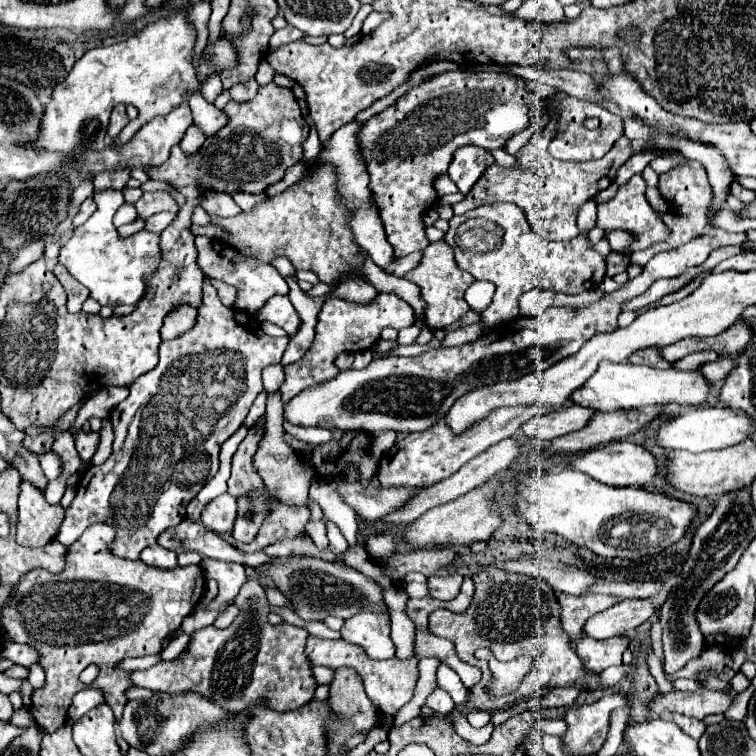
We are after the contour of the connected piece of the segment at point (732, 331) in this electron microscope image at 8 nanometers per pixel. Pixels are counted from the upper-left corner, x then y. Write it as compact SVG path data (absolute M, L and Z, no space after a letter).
M738 319L732 327L728 327L718 337L688 337L680 339L674 345L660 347L660 353L674 363L676 359L694 353L694 351L716 351L720 357L730 357L734 353L740 353L744 345L754 337L754 329L744 321Z

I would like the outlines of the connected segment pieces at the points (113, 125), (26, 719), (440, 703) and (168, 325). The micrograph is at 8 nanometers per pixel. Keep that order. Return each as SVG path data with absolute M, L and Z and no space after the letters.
M116 105L114 111L112 111L112 117L110 117L110 125L108 125L108 135L110 137L116 137L122 127L128 123L128 115L126 115L126 107L124 105Z
M20 707L18 711L14 711L14 715L10 717L10 723L16 725L16 727L30 727L34 723L30 711L26 707Z
M436 689L428 699L426 699L426 705L430 709L434 709L436 713L442 713L442 715L448 715L452 709L454 709L454 701L450 699L450 695L446 691L440 691Z
M182 303L176 305L166 317L164 317L164 325L160 329L162 339L174 339L178 335L182 335L186 329L194 326L194 319L196 319L196 307Z

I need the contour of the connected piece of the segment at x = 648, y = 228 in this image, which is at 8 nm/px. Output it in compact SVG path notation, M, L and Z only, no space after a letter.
M638 173L626 185L620 186L614 199L598 205L598 223L596 223L598 229L602 229L602 231L622 229L634 237L632 245L628 247L628 253L648 249L648 247L652 247L652 245L656 245L668 237L668 231L666 231L668 227L664 227L664 221L660 219L658 211L646 201L644 191L646 191L646 183L642 179L642 173Z

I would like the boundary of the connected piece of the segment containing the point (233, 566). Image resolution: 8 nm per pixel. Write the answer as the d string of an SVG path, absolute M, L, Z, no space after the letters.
M204 559L200 563L206 571L208 577L214 577L220 585L220 593L214 599L214 603L210 603L204 609L222 609L230 599L234 599L240 591L240 587L246 581L246 569L238 563L224 563L224 561L212 561L212 559Z

